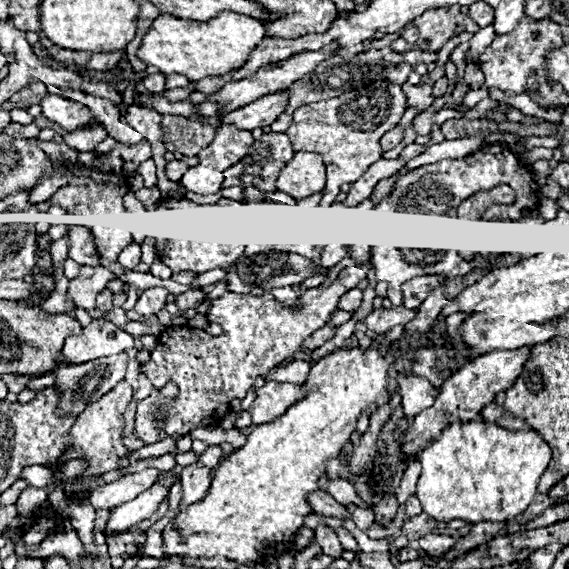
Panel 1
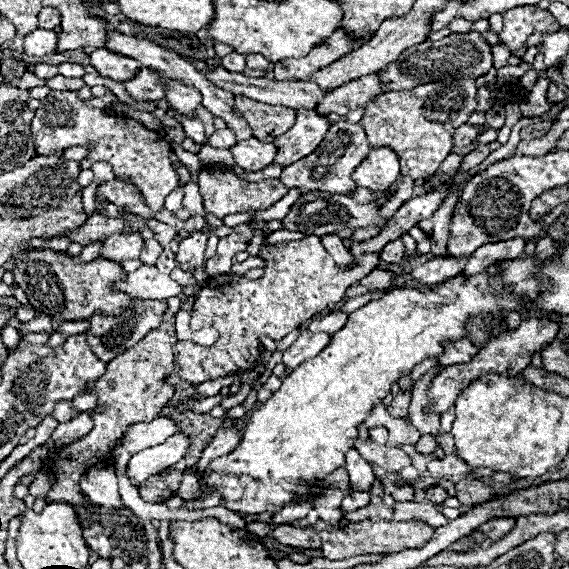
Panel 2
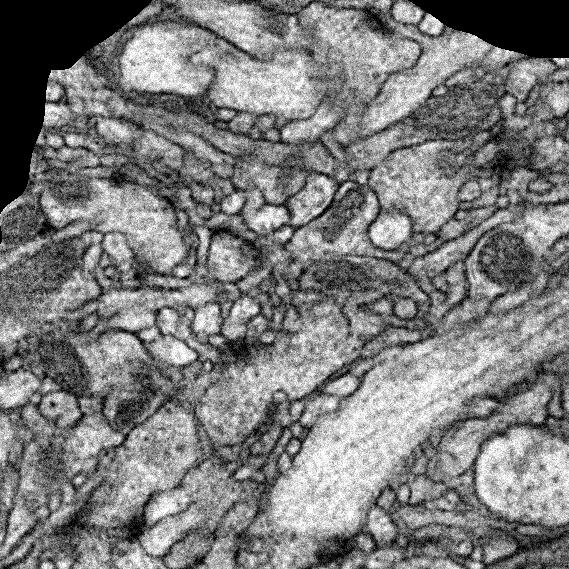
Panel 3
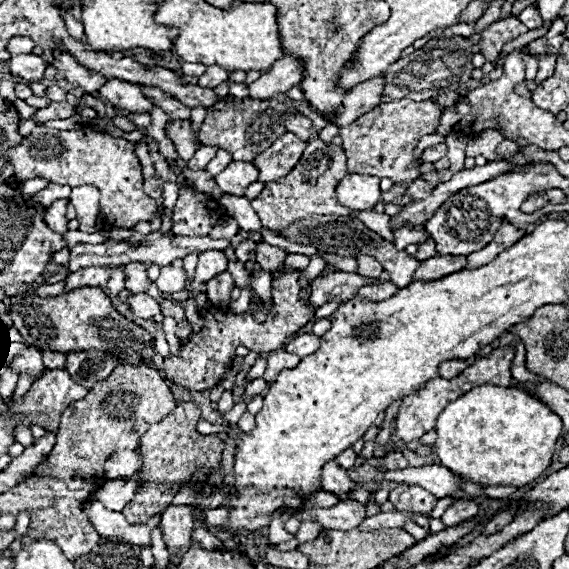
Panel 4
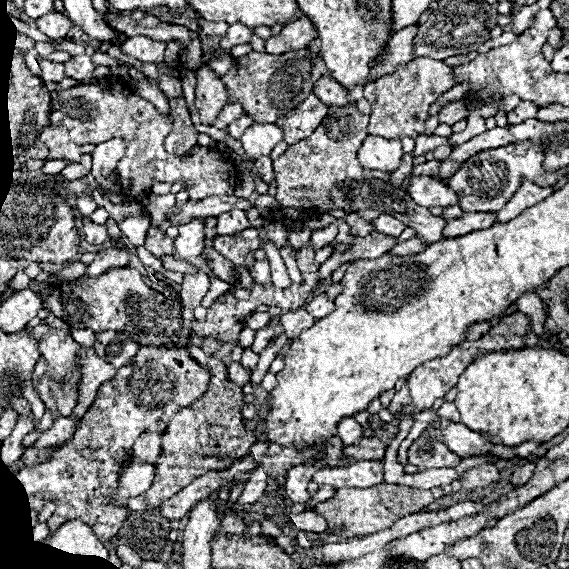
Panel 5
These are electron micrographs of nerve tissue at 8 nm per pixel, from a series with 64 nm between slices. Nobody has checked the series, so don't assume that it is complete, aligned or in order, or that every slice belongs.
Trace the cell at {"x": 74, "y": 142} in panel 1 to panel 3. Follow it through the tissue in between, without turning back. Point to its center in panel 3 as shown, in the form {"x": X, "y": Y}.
{"x": 153, "y": 146}

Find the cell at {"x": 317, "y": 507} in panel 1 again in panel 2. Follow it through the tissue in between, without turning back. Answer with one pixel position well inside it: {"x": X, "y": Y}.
{"x": 392, "y": 459}

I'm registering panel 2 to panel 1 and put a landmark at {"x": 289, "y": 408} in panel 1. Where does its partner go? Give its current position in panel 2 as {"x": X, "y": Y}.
{"x": 327, "y": 354}

